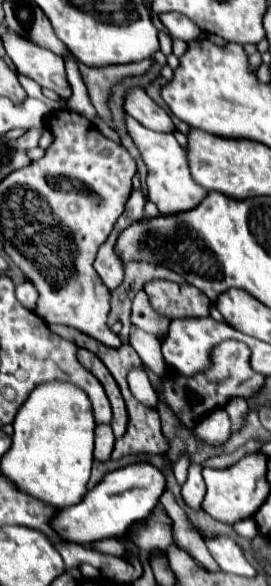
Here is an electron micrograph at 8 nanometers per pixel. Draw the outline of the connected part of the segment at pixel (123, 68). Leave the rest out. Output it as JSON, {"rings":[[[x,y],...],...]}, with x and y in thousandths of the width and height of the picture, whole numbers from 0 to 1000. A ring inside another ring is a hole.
{"rings":[[[557,99],[528,106],[491,106],[491,109],[417,109],[417,113],[380,113],[380,116],[336,116],[314,109],[292,109],[306,140],[328,154],[328,167],[358,188],[358,195],[402,212],[402,188],[395,188],[395,167],[402,167],[402,150],[469,130],[520,130],[542,123],[557,113]]]}

